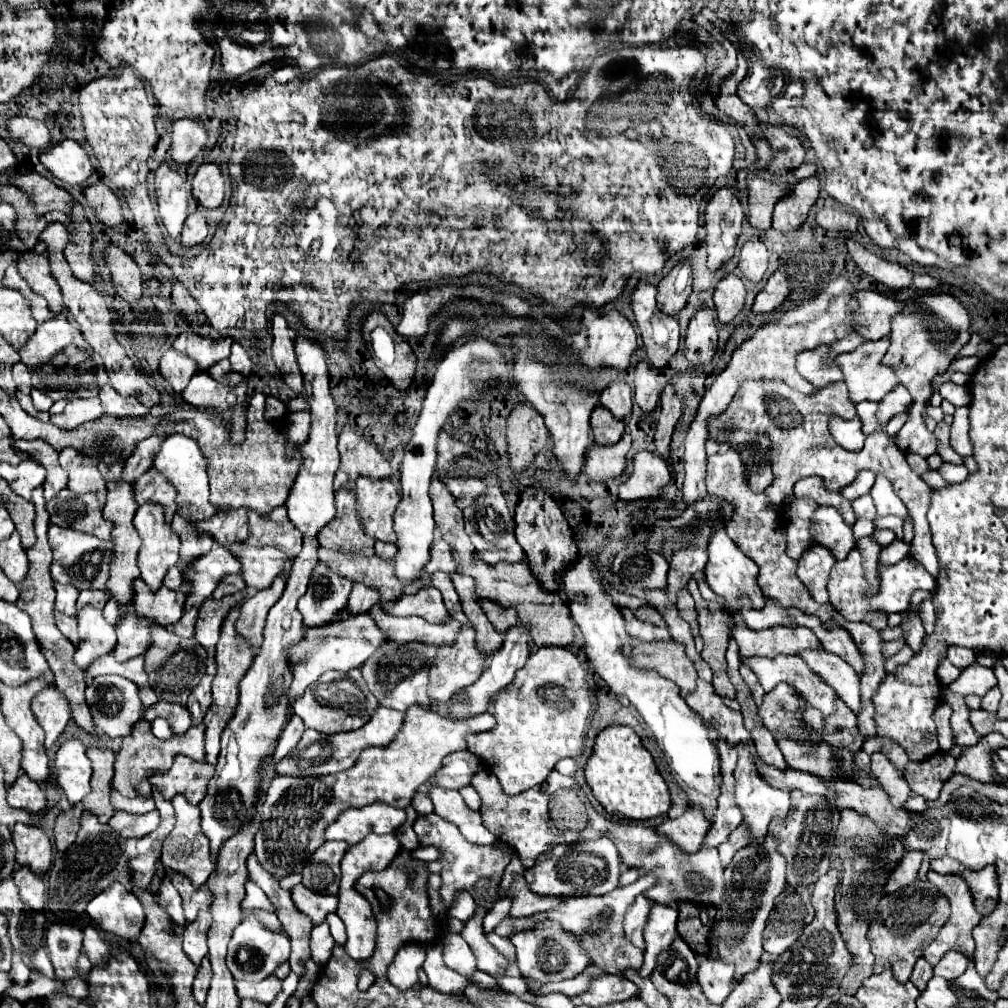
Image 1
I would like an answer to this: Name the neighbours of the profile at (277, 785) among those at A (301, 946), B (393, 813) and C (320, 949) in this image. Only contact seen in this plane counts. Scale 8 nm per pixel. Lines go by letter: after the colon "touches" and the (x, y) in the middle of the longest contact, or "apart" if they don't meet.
A: touches (265, 868)
B: touches (359, 807)
C: apart

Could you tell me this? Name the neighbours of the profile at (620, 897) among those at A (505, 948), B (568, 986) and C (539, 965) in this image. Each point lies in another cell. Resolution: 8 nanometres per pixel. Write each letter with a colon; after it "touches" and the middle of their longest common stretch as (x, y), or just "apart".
A: touches (501, 936)
B: touches (596, 966)
C: touches (562, 931)

